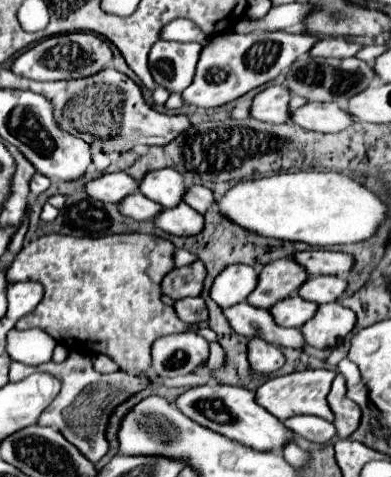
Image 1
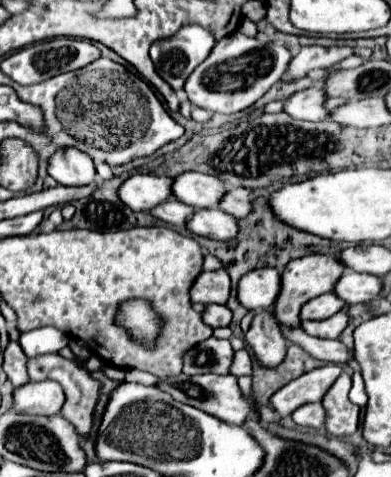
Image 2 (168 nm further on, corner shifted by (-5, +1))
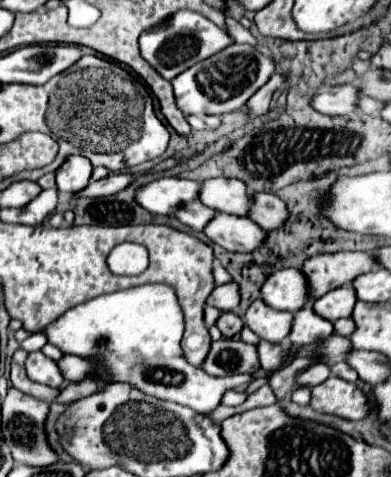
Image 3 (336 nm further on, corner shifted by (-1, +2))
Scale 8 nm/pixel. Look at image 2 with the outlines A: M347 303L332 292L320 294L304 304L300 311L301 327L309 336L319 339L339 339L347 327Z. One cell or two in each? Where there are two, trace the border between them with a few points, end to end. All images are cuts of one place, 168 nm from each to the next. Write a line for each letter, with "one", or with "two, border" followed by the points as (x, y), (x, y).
A: two, border (345, 309), (343, 308), (324, 319), (306, 319), (302, 321)

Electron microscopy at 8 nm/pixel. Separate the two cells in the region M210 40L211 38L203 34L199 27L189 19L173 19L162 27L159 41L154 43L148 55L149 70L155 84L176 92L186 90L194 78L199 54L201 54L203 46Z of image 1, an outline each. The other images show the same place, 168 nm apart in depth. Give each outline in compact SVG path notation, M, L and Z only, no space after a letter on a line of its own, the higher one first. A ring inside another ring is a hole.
M179 18L173 19L162 27L159 40L177 41L177 42L198 42L205 46L211 38L203 34L199 27L195 26L189 19Z
M159 40L148 55L149 70L157 86L180 92L191 85L203 46L198 42Z

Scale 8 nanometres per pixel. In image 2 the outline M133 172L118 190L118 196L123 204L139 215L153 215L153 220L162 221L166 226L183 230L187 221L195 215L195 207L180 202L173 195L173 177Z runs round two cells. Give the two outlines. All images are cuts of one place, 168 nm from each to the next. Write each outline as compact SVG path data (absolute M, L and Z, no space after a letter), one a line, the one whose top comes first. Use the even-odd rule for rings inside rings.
M143 171L133 172L118 190L118 196L123 204L139 215L149 214L154 206L165 202L173 195L173 177L151 174L141 174Z
M176 196L167 197L159 206L154 206L149 211L149 216L153 215L153 220L162 221L166 226L183 230L186 227L187 221L191 220L192 215L195 215L195 207L191 207L184 202L180 202Z

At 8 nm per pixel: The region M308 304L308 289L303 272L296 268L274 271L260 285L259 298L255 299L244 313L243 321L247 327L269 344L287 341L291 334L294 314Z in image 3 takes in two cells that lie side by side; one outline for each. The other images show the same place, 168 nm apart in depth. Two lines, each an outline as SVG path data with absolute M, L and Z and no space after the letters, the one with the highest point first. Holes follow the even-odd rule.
M296 268L274 271L260 285L259 298L272 309L295 314L308 304L308 289L303 272Z
M257 298L247 308L243 321L261 340L268 341L269 344L279 344L287 341L291 334L293 319L293 313L272 309Z

